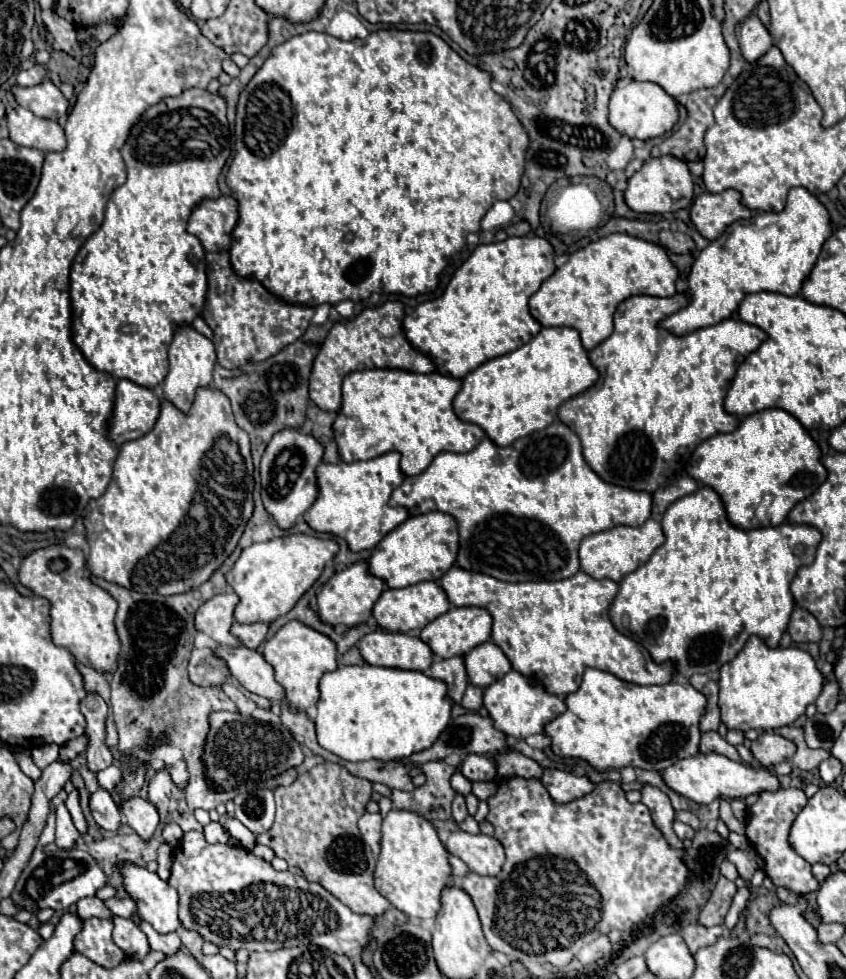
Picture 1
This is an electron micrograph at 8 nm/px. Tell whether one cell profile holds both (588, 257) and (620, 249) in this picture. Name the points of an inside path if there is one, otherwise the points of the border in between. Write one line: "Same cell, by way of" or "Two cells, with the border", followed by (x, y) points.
Same cell, by way of (598, 263)

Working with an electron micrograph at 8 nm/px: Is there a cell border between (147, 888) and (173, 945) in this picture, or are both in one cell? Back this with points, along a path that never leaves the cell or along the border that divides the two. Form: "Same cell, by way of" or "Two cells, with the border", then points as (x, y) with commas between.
Two cells, with the border (137, 910), (140, 917), (150, 923), (158, 933), (177, 932)

